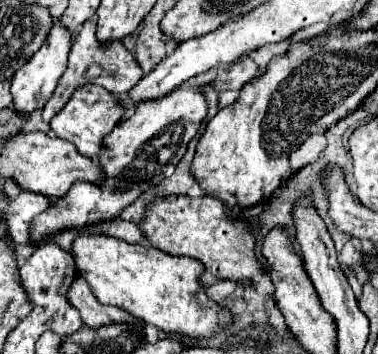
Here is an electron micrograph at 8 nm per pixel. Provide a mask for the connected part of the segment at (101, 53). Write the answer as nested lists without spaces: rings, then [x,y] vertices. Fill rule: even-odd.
[[[91,19],[91,23],[85,23],[79,29],[79,33],[77,33],[77,37],[73,41],[73,47],[69,51],[69,65],[67,65],[65,73],[61,75],[59,85],[55,89],[55,95],[47,101],[41,117],[43,117],[43,121],[49,123],[51,115],[57,115],[63,109],[63,103],[67,103],[67,99],[71,97],[71,91],[75,91],[75,87],[81,87],[85,83],[95,83],[95,85],[105,87],[109,93],[113,93],[117,97],[121,93],[127,93],[131,87],[135,87],[135,83],[141,77],[143,77],[143,69],[139,67],[139,63],[135,63],[133,55],[123,47],[121,41],[101,45],[95,39],[95,19]],[[93,69],[97,69],[95,75],[91,75]]]

